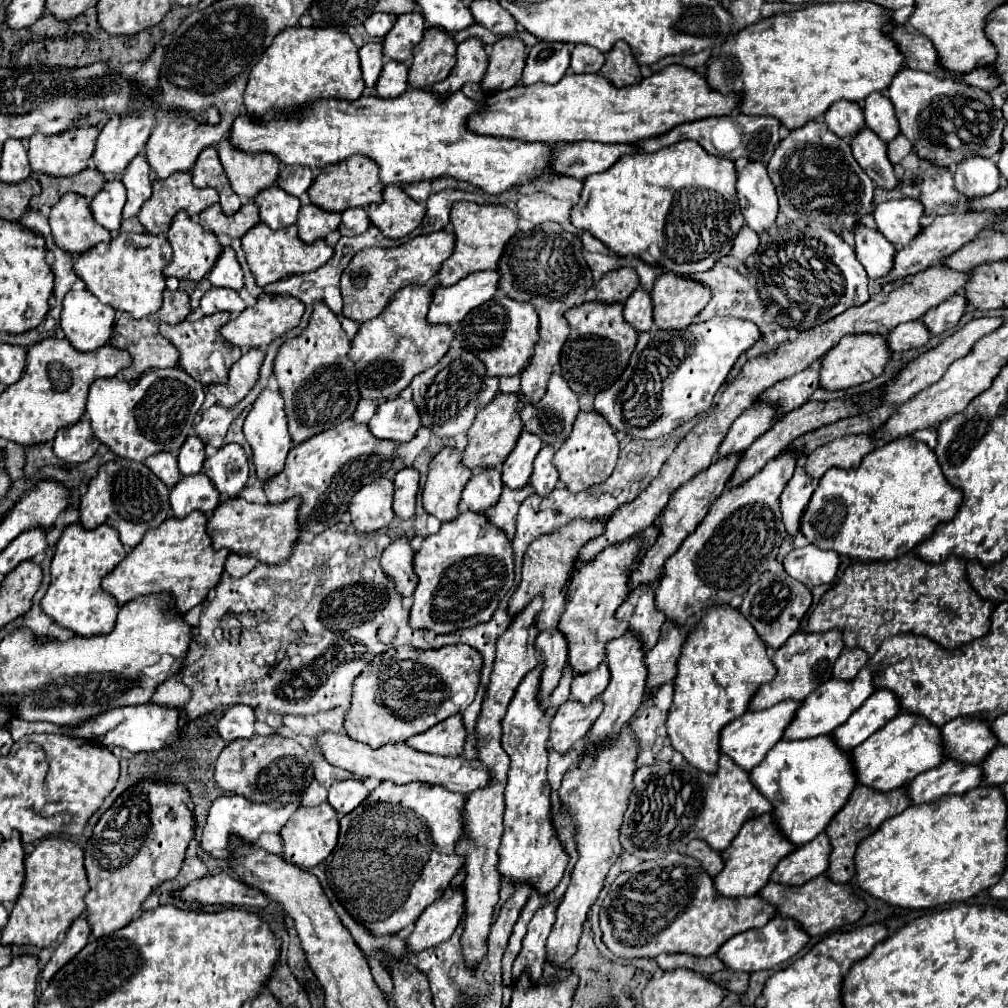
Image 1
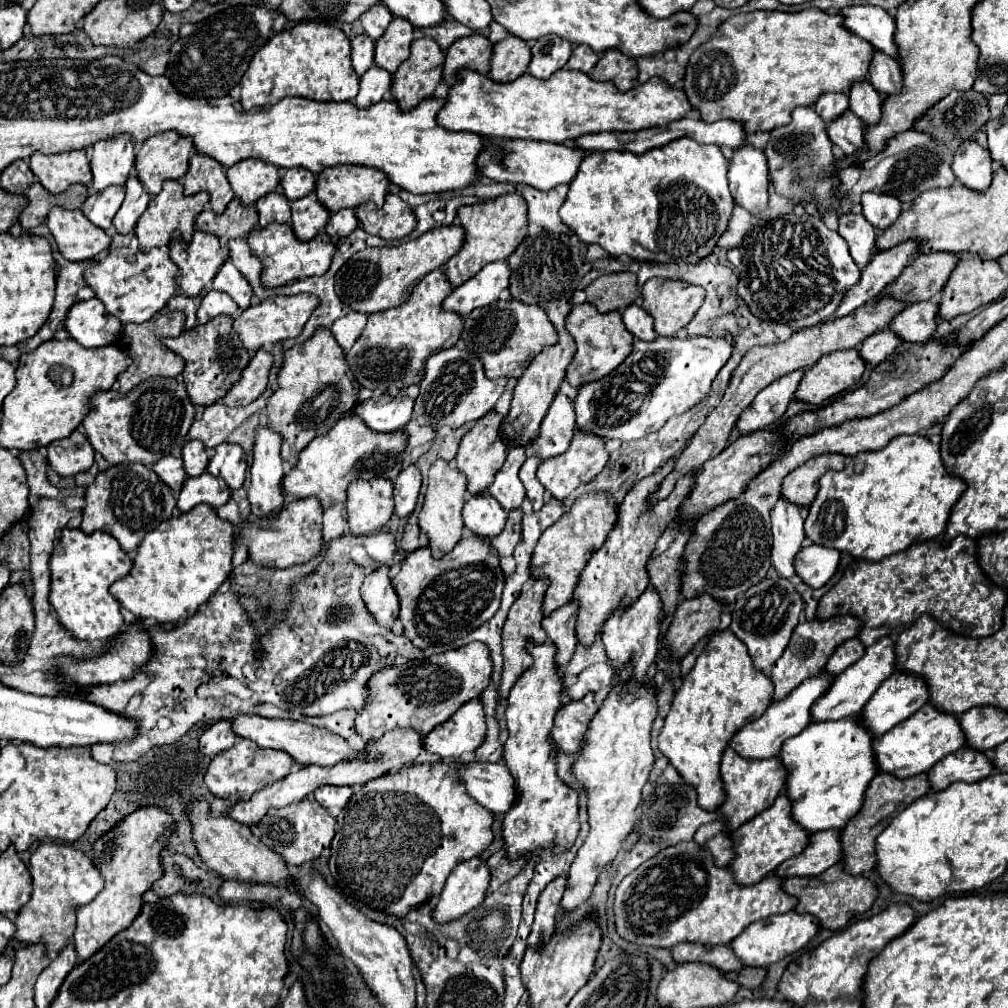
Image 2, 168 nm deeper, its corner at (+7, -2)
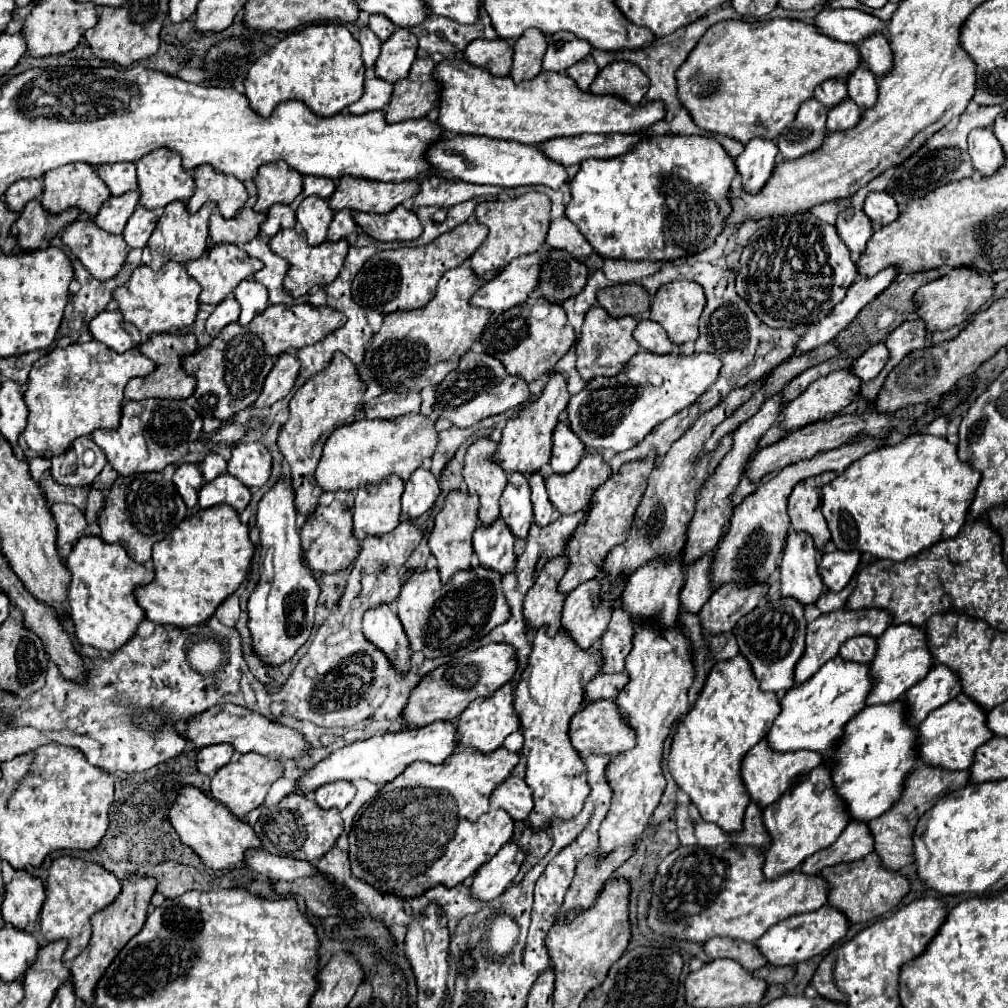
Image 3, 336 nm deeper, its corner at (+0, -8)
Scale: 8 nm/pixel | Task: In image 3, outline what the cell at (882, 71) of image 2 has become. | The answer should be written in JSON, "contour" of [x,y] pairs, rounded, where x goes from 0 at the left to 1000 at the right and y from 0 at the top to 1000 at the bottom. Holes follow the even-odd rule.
{"contour":[[[865,34],[861,38],[857,38],[851,46],[853,58],[855,62],[867,71],[867,75],[875,75],[879,73],[879,69],[885,67],[885,50],[881,46],[881,38],[875,34]]]}

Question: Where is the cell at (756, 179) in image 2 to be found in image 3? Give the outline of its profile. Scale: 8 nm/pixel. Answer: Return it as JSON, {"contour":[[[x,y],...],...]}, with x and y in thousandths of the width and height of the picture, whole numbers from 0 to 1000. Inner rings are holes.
{"contour":[[[768,18],[768,20],[750,22],[750,26],[748,22],[738,22],[738,20],[718,20],[702,28],[702,32],[692,40],[688,50],[681,58],[681,62],[673,67],[671,71],[673,99],[681,109],[685,109],[687,119],[696,129],[724,135],[736,143],[744,139],[738,151],[728,159],[728,163],[736,173],[738,188],[750,192],[760,183],[760,179],[764,177],[770,165],[772,145],[766,141],[766,137],[770,137],[788,119],[792,105],[808,93],[808,87],[815,79],[839,77],[851,63],[853,63],[853,54],[849,46],[827,42],[821,36],[812,34],[808,26],[792,20]]]}

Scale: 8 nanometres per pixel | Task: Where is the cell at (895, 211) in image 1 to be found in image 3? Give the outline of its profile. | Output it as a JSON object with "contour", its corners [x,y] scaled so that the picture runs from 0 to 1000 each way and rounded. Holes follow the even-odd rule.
{"contour":[[[863,190],[857,200],[857,212],[865,218],[867,226],[873,226],[891,216],[891,204],[883,192]]]}

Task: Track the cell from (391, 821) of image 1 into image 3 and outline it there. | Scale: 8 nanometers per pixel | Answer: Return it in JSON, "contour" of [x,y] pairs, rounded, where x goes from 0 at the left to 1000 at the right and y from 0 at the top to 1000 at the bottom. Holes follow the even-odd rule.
{"contour":[[[500,740],[486,748],[472,742],[456,742],[440,758],[407,758],[395,772],[385,776],[365,798],[357,802],[347,823],[347,859],[351,869],[373,879],[381,875],[381,885],[409,891],[417,889],[431,877],[442,877],[442,881],[448,881],[472,867],[468,873],[468,889],[478,895],[494,891],[512,871],[522,851],[520,841],[516,841],[512,833],[506,835],[510,827],[510,813],[500,804],[486,802],[488,786],[508,768],[512,758],[514,748],[504,746]]]}

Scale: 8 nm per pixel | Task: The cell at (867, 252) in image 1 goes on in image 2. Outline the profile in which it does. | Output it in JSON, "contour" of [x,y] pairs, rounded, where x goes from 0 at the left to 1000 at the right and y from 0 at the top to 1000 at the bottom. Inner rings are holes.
{"contour":[[[834,212],[830,230],[842,242],[846,258],[858,266],[870,250],[870,228],[854,212]]]}

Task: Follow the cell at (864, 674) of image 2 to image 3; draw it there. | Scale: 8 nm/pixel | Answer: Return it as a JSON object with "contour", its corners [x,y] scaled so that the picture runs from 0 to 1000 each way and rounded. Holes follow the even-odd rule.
{"contour":[[[887,619],[883,621],[873,633],[871,633],[871,647],[867,657],[863,659],[865,663],[865,673],[867,673],[867,683],[861,690],[861,700],[865,698],[879,698],[895,692],[907,679],[917,675],[917,671],[923,667],[927,661],[925,647],[921,643],[921,633],[919,625],[913,621],[905,619]]]}

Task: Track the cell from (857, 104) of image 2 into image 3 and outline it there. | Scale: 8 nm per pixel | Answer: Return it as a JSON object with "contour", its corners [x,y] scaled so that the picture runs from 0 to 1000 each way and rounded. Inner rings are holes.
{"contour":[[[851,65],[839,79],[839,85],[841,85],[841,95],[845,99],[849,99],[849,103],[853,107],[863,107],[871,93],[869,93],[869,75],[859,69],[859,65]]]}

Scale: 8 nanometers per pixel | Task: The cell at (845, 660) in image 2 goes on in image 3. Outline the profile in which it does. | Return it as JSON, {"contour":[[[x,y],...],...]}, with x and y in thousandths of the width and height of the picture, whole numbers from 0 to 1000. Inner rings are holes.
{"contour":[[[847,631],[839,635],[833,643],[833,651],[845,657],[861,659],[869,651],[869,633],[865,631]]]}

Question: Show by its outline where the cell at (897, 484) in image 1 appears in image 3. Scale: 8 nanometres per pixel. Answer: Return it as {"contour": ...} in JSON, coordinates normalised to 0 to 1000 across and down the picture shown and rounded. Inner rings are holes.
{"contour":[[[903,431],[887,442],[873,442],[845,458],[815,484],[815,508],[825,528],[825,538],[833,544],[815,552],[812,567],[819,583],[833,587],[843,577],[851,563],[853,548],[869,554],[899,556],[933,536],[946,534],[960,514],[970,478],[972,468],[950,454],[948,440],[923,431]]]}

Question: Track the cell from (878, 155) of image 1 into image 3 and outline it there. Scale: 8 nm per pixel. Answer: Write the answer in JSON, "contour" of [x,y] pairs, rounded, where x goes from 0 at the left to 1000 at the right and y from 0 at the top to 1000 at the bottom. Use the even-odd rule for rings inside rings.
{"contour":[[[837,97],[835,101],[831,101],[827,107],[821,109],[821,129],[829,131],[829,129],[841,129],[841,127],[847,127],[853,119],[853,105],[843,99],[843,97]]]}

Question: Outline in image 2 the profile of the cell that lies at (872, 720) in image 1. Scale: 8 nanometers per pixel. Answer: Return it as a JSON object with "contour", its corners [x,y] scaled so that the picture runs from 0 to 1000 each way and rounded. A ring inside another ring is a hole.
{"contour":[[[886,669],[872,681],[872,685],[864,690],[860,700],[854,704],[854,718],[862,726],[868,726],[872,730],[876,726],[884,724],[888,718],[900,714],[918,696],[920,696],[920,681],[916,681],[916,677],[908,677],[908,673],[904,673],[904,669]]]}

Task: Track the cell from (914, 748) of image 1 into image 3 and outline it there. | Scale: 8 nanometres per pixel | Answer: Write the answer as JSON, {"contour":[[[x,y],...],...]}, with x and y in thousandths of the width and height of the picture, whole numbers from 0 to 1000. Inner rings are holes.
{"contour":[[[948,690],[940,698],[927,704],[913,720],[913,754],[923,754],[923,758],[935,758],[937,762],[958,764],[966,758],[968,742],[978,738],[986,726],[978,720],[978,704],[966,698],[962,690]]]}

